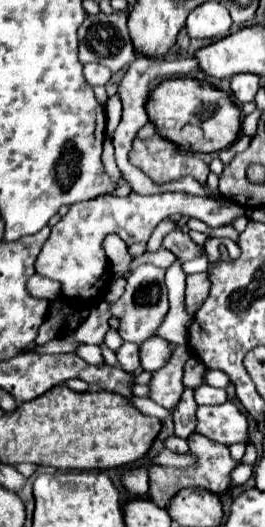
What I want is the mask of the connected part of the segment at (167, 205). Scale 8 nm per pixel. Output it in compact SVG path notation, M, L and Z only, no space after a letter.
M131 192L125 198L101 196L87 200L69 208L69 212L51 228L51 234L37 256L35 270L39 276L57 280L61 284L61 296L67 302L87 302L93 304L101 296L101 284L105 274L109 276L109 258L103 250L103 240L109 234L117 234L125 244L147 242L155 226L167 216L193 216L203 220L207 226L223 226L243 216L245 210L237 204L219 206L211 198L199 198L183 192L163 192L151 196L139 196Z

